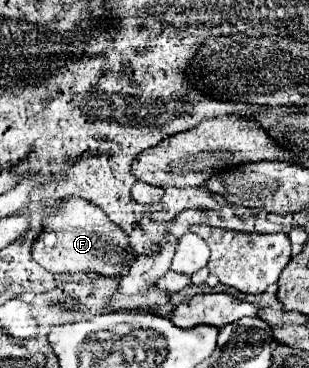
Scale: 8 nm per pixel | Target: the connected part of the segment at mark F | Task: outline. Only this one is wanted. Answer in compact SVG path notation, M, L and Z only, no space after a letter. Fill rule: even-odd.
M69 196L67 200L53 202L55 210L45 214L43 230L31 246L33 260L45 270L57 272L97 272L101 276L119 276L127 268L127 260L133 258L133 248L127 234L115 226L101 208L79 198Z

